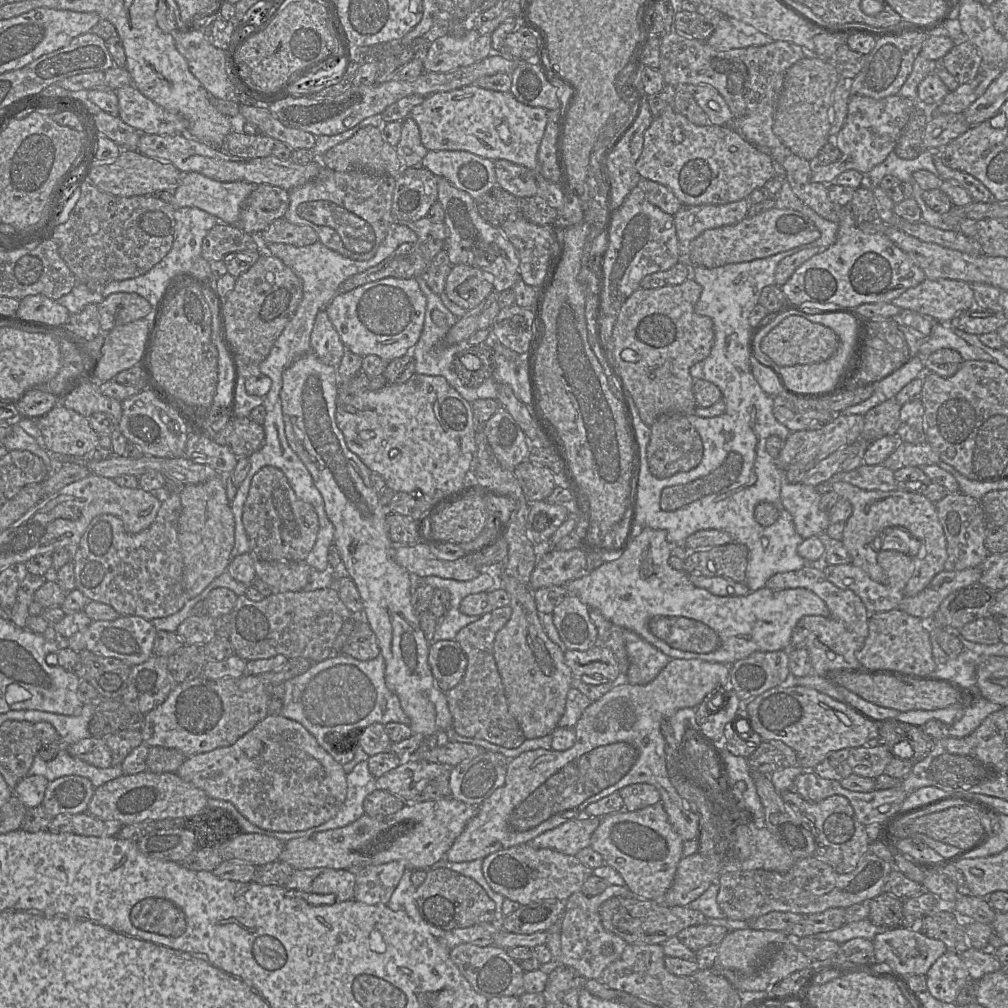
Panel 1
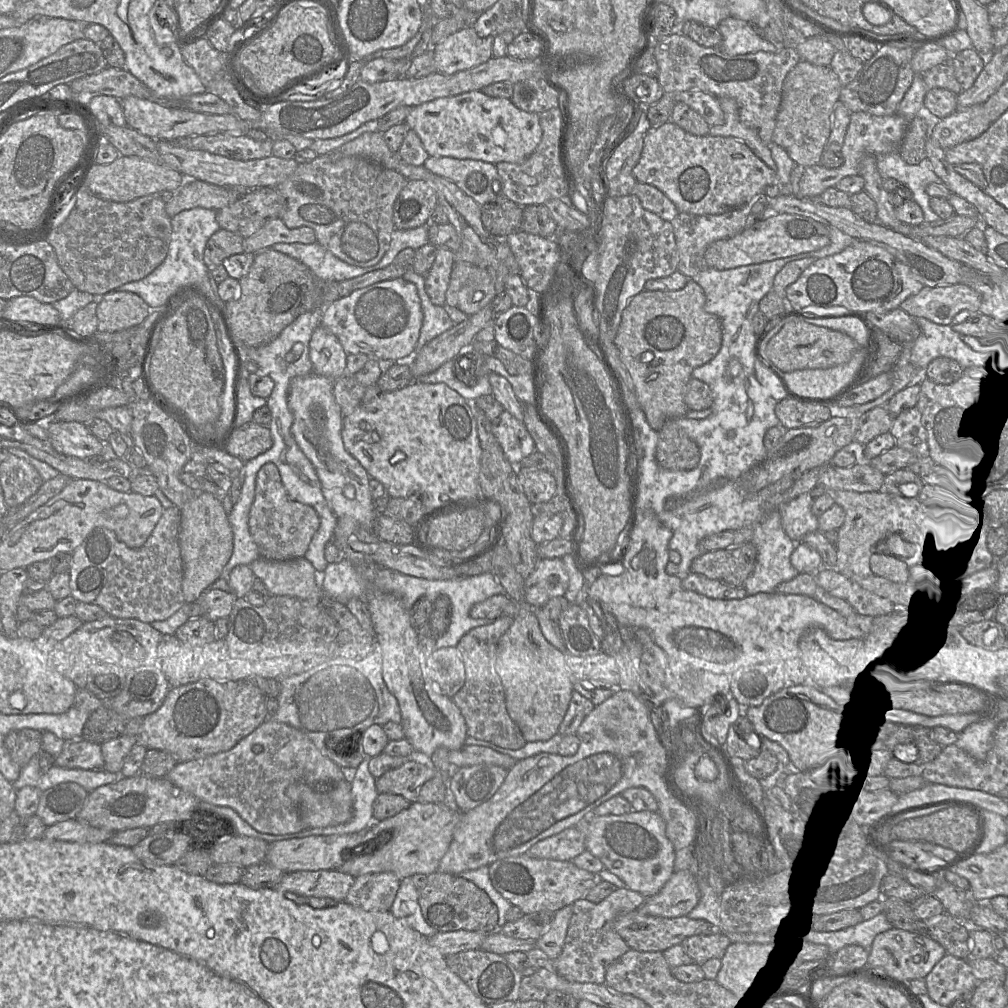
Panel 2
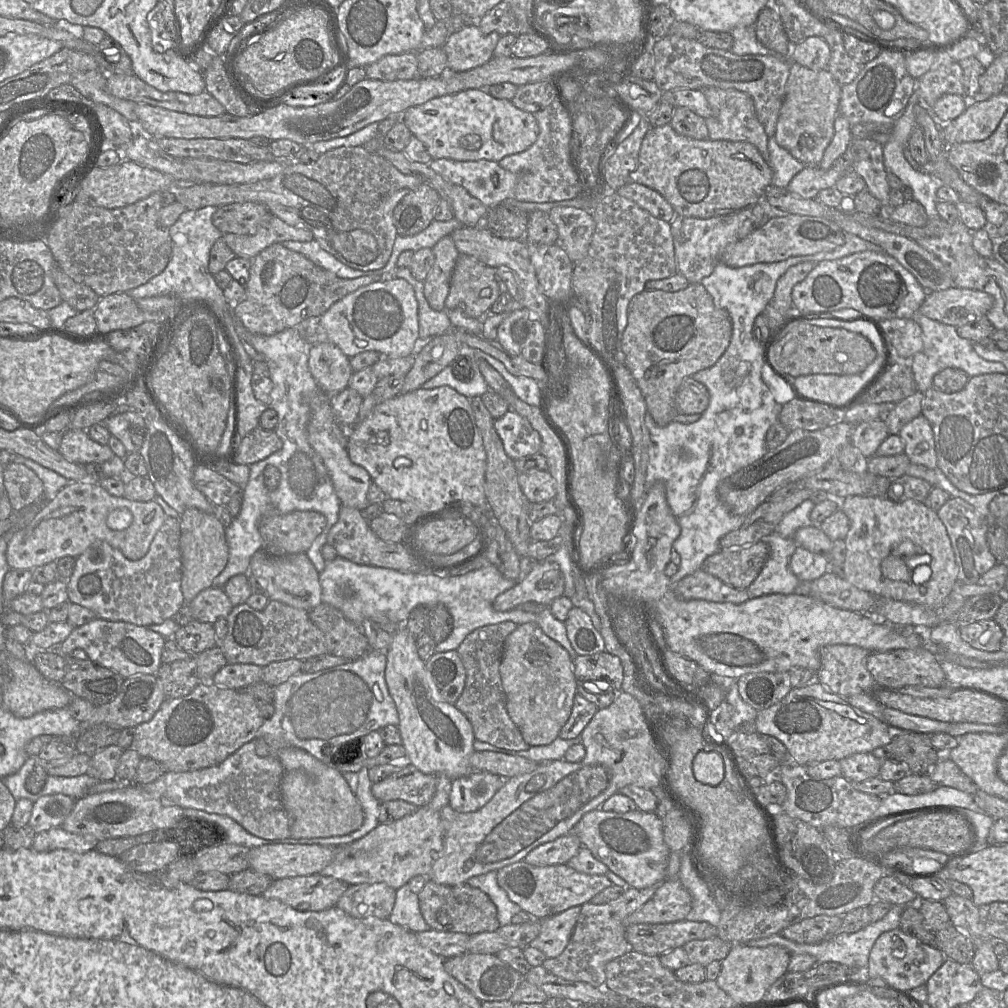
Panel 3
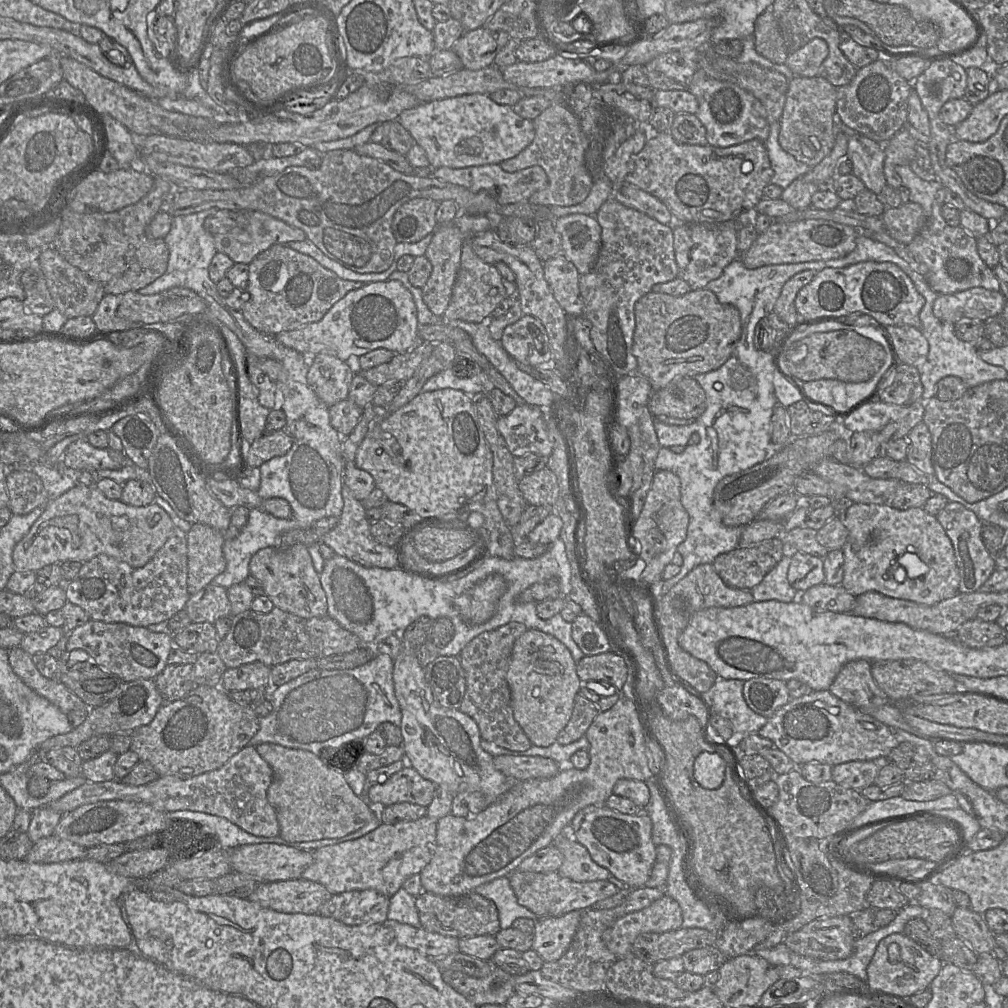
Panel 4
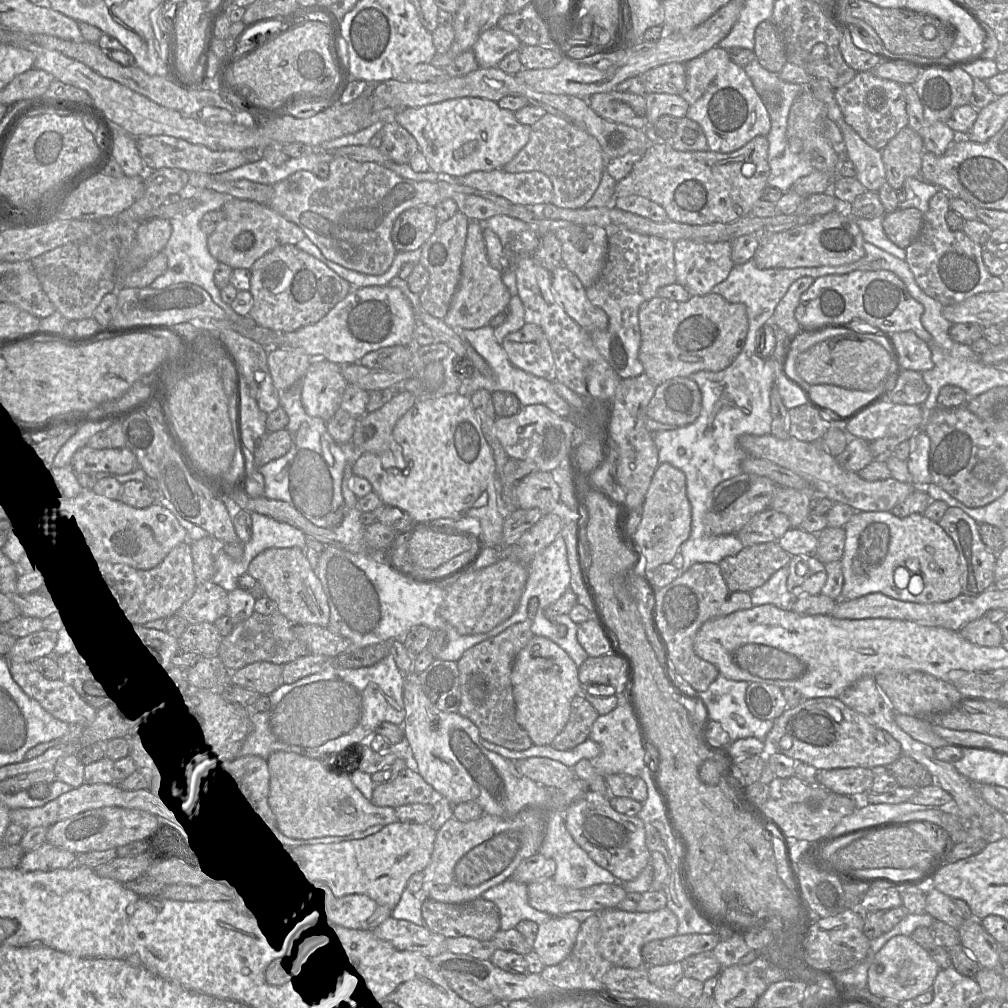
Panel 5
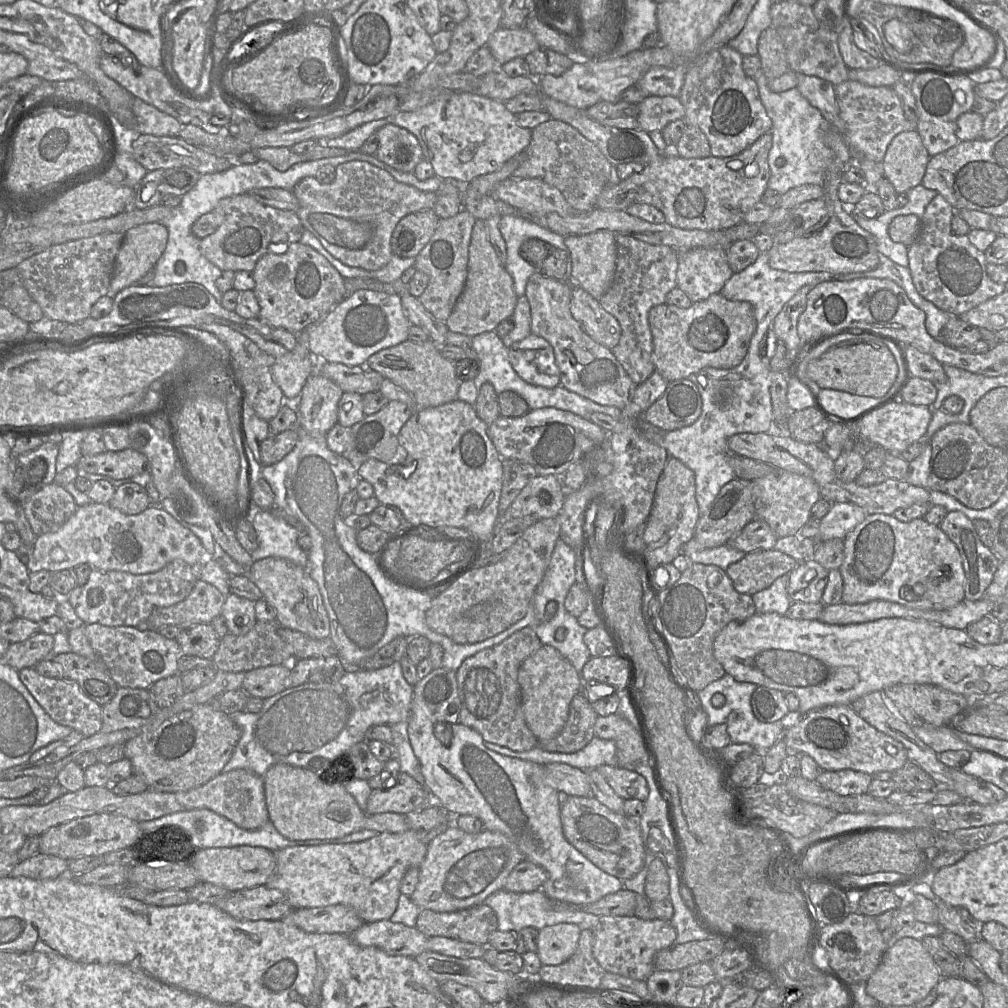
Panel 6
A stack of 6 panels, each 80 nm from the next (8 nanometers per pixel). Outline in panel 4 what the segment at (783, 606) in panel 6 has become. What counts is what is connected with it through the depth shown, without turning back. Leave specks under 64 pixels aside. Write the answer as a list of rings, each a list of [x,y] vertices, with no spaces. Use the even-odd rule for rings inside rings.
[[[786,549],[782,559],[764,576],[758,585],[751,589],[753,601],[777,600],[788,603],[797,600],[800,592],[790,585],[787,578],[791,553]]]

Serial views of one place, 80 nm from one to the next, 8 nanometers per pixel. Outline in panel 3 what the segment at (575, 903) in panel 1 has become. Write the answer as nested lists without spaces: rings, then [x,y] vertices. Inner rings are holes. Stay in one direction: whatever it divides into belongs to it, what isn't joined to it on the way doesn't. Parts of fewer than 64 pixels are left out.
[[[627,887],[623,894],[605,904],[586,902],[564,951],[556,958],[547,958],[542,966],[552,974],[569,981],[582,981],[599,987],[605,983],[606,964],[632,950],[625,938],[625,919],[654,895],[656,887]]]

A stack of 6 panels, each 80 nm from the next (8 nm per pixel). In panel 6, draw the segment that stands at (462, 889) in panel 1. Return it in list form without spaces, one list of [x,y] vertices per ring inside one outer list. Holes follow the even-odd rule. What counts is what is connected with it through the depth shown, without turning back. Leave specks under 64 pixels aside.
[[[485,903],[452,912],[436,912],[421,909],[416,928],[428,937],[443,936],[488,947],[489,936],[497,930],[498,918],[494,910]]]

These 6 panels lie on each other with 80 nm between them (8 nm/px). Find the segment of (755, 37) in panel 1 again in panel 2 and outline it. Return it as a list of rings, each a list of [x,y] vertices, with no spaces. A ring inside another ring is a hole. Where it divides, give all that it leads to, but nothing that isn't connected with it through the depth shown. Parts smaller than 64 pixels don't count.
[[[733,17],[726,18],[719,23],[717,29],[723,38],[719,49],[728,55],[744,55],[759,51],[776,53],[783,48],[776,47],[773,43],[761,37],[753,25],[741,19]]]

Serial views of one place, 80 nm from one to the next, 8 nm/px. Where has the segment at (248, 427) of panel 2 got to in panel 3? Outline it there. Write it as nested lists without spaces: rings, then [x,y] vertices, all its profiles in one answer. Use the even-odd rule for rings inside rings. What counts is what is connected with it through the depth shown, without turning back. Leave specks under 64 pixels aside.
[[[257,427],[239,440],[234,462],[252,465],[279,451],[282,446],[283,442],[274,430]]]

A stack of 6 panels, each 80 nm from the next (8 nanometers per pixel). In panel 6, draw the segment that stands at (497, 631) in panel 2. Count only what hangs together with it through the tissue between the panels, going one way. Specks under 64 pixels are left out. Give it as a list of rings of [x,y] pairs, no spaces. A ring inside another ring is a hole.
[[[525,627],[500,644],[466,658],[456,671],[461,701],[459,723],[477,731],[484,741],[513,751],[529,751],[536,747],[538,740],[527,726],[522,712],[517,678],[523,661],[541,646],[533,629]]]

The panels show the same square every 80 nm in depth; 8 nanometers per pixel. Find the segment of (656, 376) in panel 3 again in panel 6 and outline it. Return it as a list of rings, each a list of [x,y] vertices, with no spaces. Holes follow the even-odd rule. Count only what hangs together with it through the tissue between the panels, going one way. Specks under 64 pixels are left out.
[[[721,293],[693,302],[688,308],[666,302],[656,305],[650,309],[648,321],[653,338],[655,370],[669,382],[688,378],[706,367],[736,367],[746,357],[757,325],[752,303],[729,300]]]

